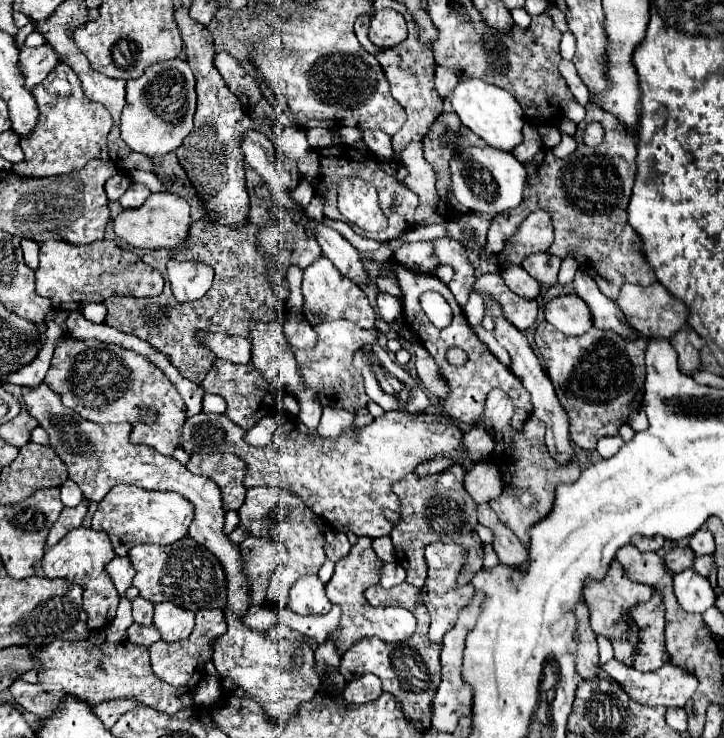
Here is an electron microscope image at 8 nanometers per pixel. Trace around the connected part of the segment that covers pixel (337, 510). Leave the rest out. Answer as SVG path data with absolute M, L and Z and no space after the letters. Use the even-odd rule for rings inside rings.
M200 411L198 415L188 417L184 421L184 425L180 429L178 445L182 445L182 449L186 449L188 455L194 455L194 453L234 453L234 455L242 457L248 465L248 475L244 478L245 487L268 485L268 487L280 487L280 489L294 491L298 497L304 499L304 503L310 509L314 509L314 513L318 517L324 517L324 521L330 527L334 527L336 531L338 529L352 531L358 537L370 537L370 539L390 535L390 531L394 529L394 523L384 515L386 509L400 513L400 507L402 507L402 503L398 501L398 497L390 489L392 481L412 473L418 463L428 461L436 455L452 457L454 461L462 459L464 469L472 467L472 463L466 459L466 455L460 449L462 433L456 427L456 421L452 423L450 417L435 417L430 414L415 416L406 412L386 411L384 415L376 417L366 427L356 429L352 425L352 427L344 429L344 433L336 439L320 437L318 431L310 433L310 429L306 429L306 425L302 425L302 421L298 417L292 417L292 419L286 419L278 425L278 431L274 433L274 439L268 447L248 445L244 441L244 435L246 435L246 431L238 429L238 425L234 425L230 419L226 419L224 413Z

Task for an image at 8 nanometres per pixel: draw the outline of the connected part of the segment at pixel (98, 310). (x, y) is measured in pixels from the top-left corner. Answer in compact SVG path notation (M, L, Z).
M90 303L84 307L82 315L92 323L102 323L106 317L106 307L104 307L104 303Z

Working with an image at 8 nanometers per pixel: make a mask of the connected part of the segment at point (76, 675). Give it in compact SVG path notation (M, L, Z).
M58 639L52 641L50 645L34 649L32 657L40 663L36 683L26 683L16 679L10 685L10 693L18 705L22 705L26 711L38 717L48 717L50 709L54 709L56 705L54 701L64 697L66 693L82 701L88 701L90 705L118 697L134 697L142 705L150 705L164 713L176 713L182 707L192 707L192 689L190 687L176 689L166 681L162 681L160 677L156 677L154 671L150 669L148 649L132 645L128 641L122 641L118 645L102 643L102 647L94 647L90 641L70 643Z

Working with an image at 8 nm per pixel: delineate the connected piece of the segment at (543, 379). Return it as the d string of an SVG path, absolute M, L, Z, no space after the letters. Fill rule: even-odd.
M494 303L490 305L490 311L488 311L488 313L496 319L494 335L496 335L498 343L500 343L500 345L510 353L510 357L512 357L512 365L510 365L512 373L522 381L522 385L524 385L524 387L530 391L530 395L532 395L532 403L534 403L532 415L534 415L534 417L540 417L540 419L546 423L546 447L548 447L550 455L552 455L558 463L562 461L562 465L566 465L566 463L572 459L574 447L570 445L570 437L568 437L568 415L566 415L566 411L562 409L562 405L556 401L556 393L554 393L554 389L552 389L550 379L546 377L546 373L544 373L538 357L534 355L532 347L528 345L528 339L526 339L514 325L510 325L510 323L502 317L500 309L498 309Z

